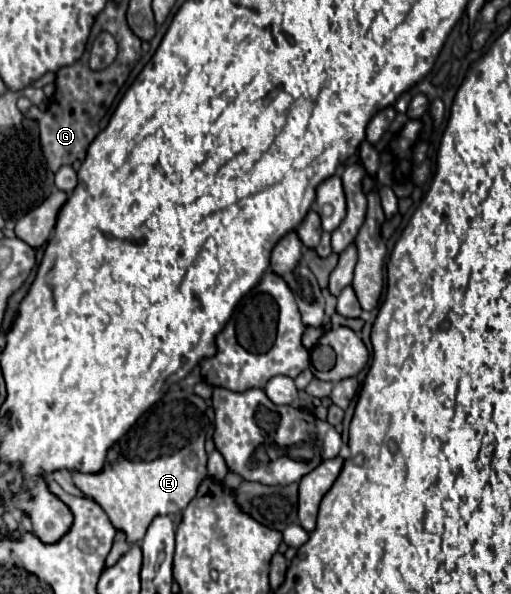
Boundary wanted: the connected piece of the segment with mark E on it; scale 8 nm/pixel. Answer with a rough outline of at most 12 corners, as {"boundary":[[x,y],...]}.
{"boundary":[[173,383],[71,471],[127,543],[207,477],[205,401]]}

